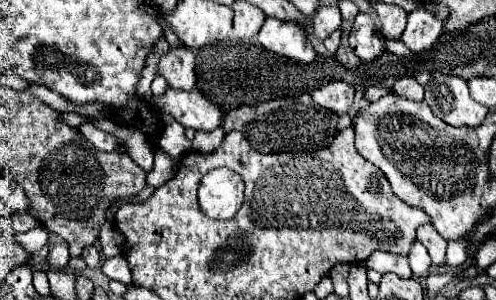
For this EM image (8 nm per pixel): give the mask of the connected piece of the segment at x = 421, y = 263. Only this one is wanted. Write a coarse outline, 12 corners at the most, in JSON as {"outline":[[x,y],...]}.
{"outline":[[414,243],[408,259],[414,275],[426,275],[432,265],[426,247]]}

